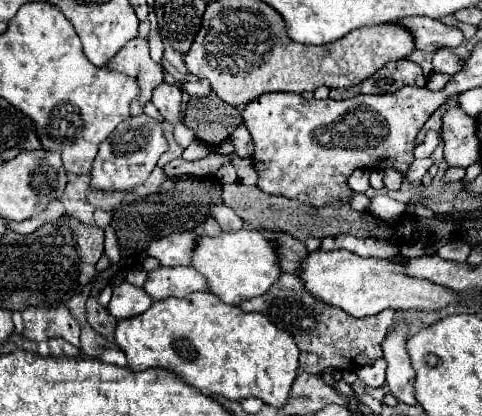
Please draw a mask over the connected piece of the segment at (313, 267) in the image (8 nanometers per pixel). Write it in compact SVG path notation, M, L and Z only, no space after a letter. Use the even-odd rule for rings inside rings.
M314 250L300 262L300 274L304 288L318 300L332 304L354 318L378 314L386 308L392 310L440 310L458 300L456 292L436 286L430 280L418 280L404 274L404 266L392 260L362 258L348 250Z

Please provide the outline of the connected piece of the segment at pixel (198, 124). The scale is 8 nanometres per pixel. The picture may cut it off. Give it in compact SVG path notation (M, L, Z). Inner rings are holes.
M218 96L206 98L190 98L186 106L184 124L198 134L198 140L220 146L230 134L242 124L242 114L238 108L226 104Z

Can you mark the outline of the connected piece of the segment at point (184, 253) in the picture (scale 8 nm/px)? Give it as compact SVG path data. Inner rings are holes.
M176 232L160 240L154 240L146 252L148 256L160 260L160 266L172 268L172 266L188 266L194 246L196 246L194 232Z

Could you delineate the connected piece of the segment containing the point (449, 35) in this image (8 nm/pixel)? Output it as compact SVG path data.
M414 16L408 20L396 22L412 32L416 50L426 50L426 52L436 52L440 48L456 48L464 42L464 36L460 30L450 28L442 24L440 20L424 18L424 16Z

